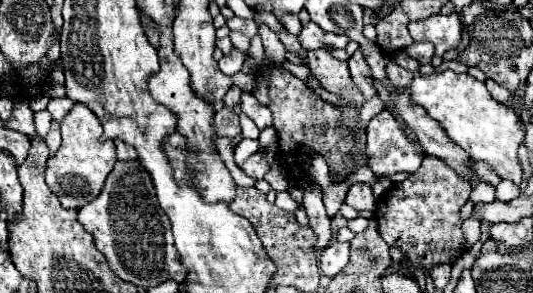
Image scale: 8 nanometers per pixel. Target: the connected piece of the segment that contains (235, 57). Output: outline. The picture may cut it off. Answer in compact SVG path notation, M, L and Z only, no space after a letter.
M234 47L229 56L223 56L223 58L219 60L219 70L221 70L223 74L231 76L231 74L235 74L235 72L241 70L243 62L245 62L245 55Z

